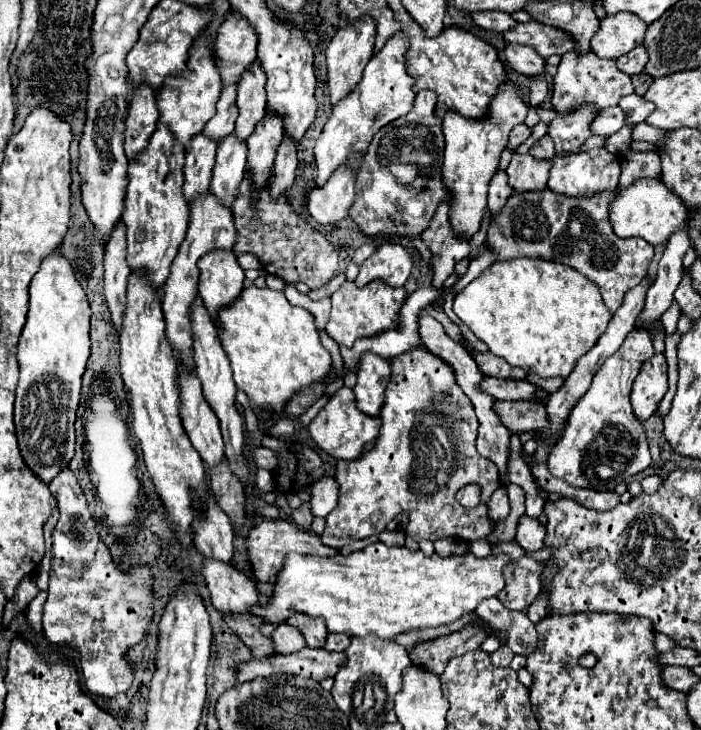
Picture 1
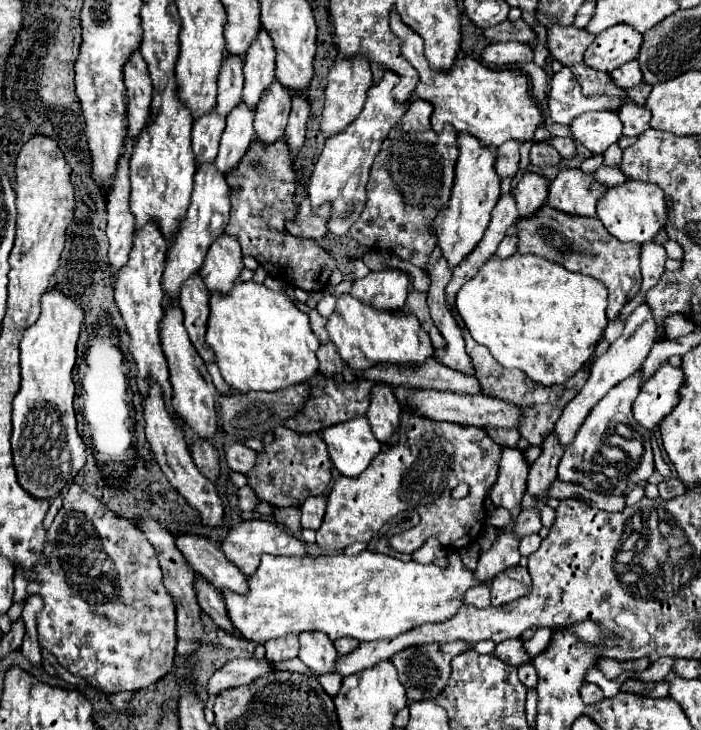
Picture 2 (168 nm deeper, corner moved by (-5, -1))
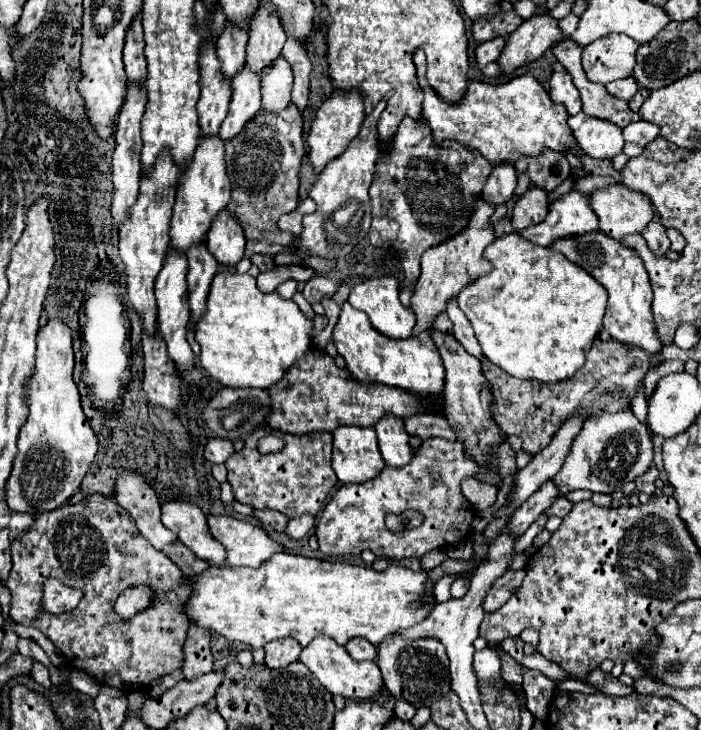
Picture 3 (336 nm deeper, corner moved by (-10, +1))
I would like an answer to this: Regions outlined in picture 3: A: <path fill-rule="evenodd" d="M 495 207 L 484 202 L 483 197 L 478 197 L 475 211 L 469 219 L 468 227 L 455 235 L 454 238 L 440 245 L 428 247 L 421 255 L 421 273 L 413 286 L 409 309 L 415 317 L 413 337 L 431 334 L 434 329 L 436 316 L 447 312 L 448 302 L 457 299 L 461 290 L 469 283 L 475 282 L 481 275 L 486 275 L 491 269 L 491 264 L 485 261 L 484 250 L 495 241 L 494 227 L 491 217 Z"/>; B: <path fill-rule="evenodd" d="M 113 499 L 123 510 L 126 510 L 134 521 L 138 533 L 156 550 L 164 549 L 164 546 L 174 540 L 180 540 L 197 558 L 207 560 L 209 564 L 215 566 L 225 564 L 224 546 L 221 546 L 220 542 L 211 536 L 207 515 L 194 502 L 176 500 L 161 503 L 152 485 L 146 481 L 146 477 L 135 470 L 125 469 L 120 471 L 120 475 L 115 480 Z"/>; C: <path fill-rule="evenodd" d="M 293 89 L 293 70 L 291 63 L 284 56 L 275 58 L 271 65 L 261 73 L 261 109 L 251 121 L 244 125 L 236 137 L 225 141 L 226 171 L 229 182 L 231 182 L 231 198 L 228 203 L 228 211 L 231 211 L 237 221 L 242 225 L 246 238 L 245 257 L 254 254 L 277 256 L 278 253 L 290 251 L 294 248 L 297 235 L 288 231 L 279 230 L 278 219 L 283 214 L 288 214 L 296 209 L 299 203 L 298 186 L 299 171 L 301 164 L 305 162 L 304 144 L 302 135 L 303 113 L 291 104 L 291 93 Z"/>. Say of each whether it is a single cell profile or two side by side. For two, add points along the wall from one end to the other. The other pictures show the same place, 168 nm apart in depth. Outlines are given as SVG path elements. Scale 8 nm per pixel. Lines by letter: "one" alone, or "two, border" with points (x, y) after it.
A: one
B: two, border (161, 503), (161, 522), (177, 539)
C: two, border (290, 102), (277, 112), (261, 109)

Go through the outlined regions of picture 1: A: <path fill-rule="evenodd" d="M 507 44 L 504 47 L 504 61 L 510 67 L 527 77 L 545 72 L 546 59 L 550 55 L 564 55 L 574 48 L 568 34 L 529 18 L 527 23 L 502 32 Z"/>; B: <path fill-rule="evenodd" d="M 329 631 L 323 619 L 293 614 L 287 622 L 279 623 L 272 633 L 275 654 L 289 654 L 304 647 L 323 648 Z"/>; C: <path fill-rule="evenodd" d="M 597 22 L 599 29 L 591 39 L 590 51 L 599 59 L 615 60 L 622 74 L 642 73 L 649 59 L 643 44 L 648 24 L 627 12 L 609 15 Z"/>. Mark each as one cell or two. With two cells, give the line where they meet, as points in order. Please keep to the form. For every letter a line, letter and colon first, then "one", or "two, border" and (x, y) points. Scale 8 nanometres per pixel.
A: two, border (507, 43), (527, 44), (544, 60)
B: two, border (286, 622), (298, 630), (305, 640), (306, 646)
C: two, border (642, 44), (638, 44), (614, 59)

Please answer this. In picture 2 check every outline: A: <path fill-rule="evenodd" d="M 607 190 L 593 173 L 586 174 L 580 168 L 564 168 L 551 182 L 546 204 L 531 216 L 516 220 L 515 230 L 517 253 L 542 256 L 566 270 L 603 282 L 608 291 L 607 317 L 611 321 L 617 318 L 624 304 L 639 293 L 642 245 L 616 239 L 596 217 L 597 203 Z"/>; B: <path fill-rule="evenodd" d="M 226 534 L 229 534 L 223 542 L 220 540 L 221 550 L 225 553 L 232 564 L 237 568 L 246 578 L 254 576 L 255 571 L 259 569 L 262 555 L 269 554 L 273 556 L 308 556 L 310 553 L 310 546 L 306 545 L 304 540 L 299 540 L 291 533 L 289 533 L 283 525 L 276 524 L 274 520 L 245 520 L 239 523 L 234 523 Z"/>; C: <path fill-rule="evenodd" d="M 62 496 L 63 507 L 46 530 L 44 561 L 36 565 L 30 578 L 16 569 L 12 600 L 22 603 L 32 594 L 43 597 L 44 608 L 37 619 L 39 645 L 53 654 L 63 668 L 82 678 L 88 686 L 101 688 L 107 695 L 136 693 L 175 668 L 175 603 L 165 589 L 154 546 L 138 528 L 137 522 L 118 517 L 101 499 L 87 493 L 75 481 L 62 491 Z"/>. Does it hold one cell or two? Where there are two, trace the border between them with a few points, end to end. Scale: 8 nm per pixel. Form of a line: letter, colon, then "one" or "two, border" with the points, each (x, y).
A: two, border (546, 203), (568, 214), (591, 215), (595, 217)
B: one
C: one

